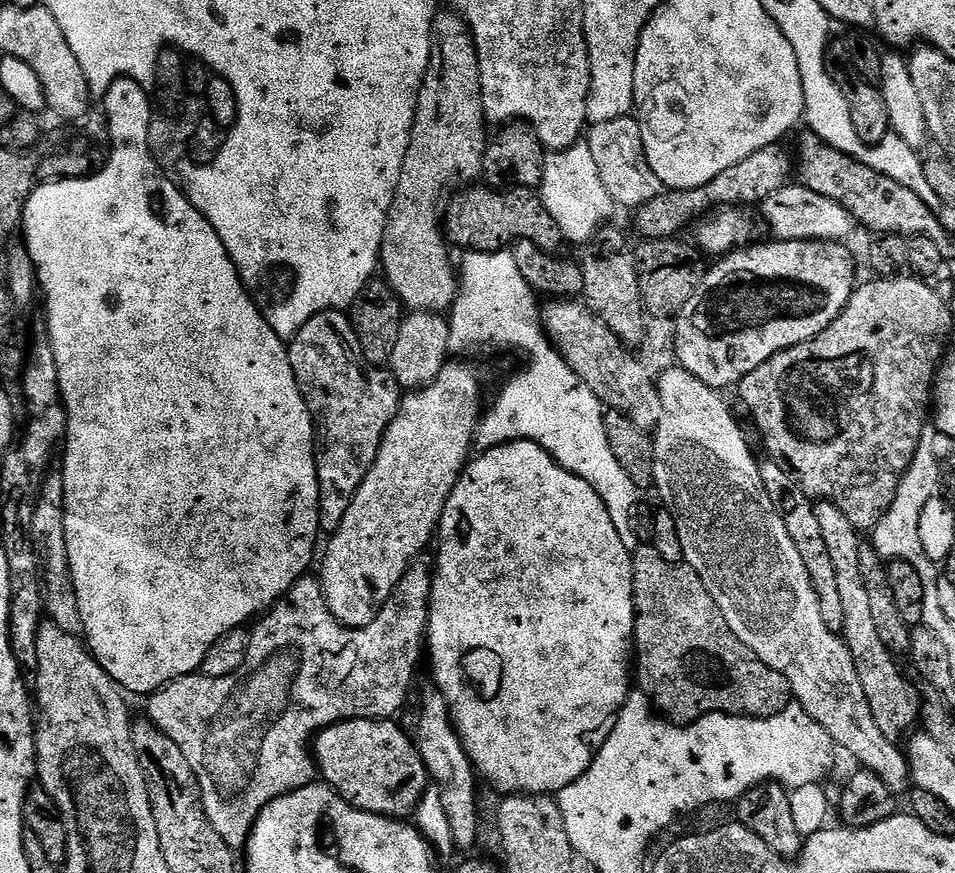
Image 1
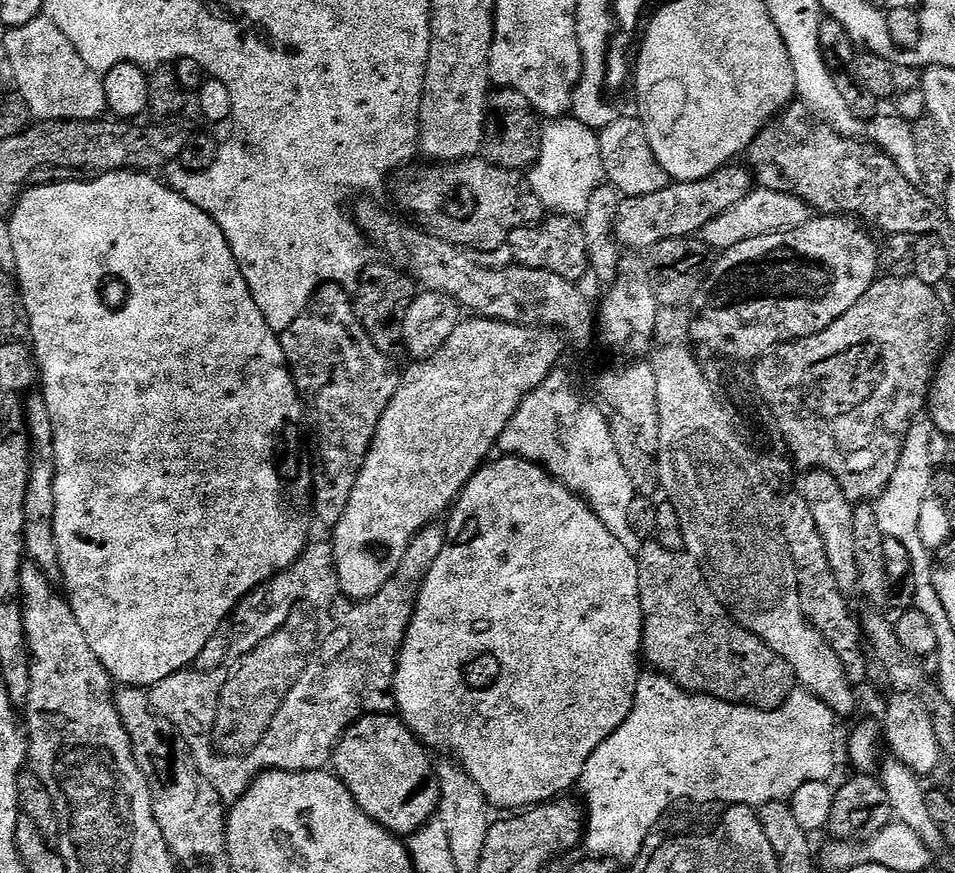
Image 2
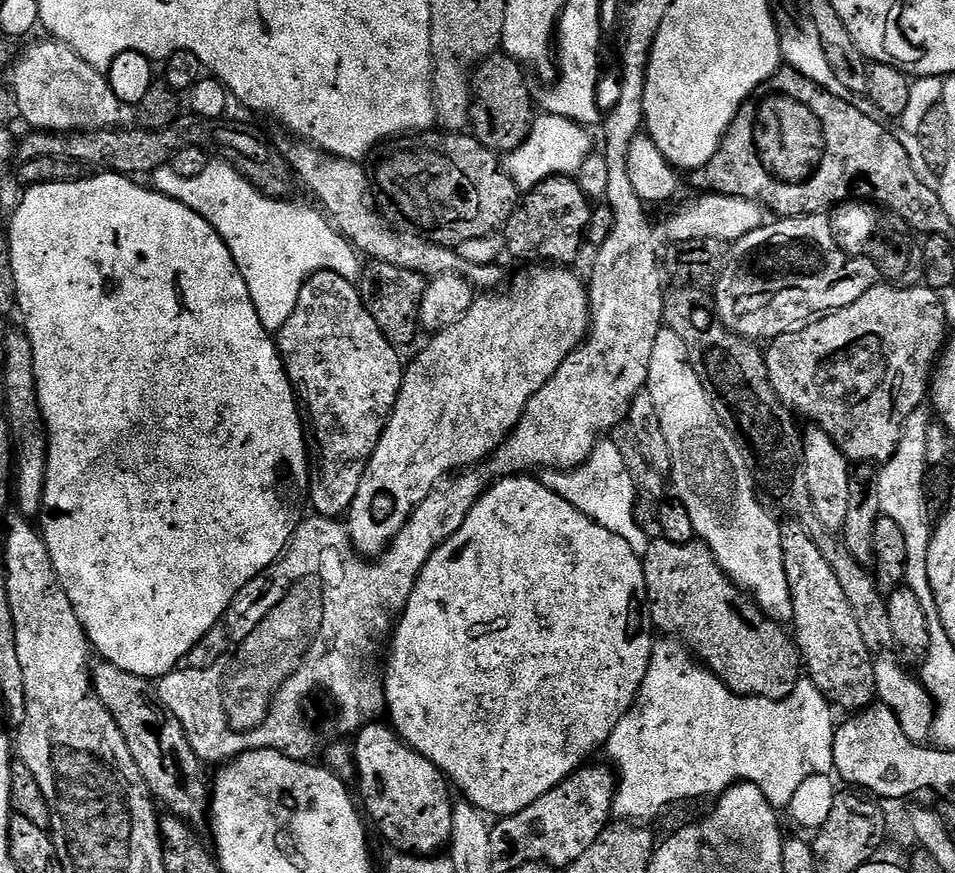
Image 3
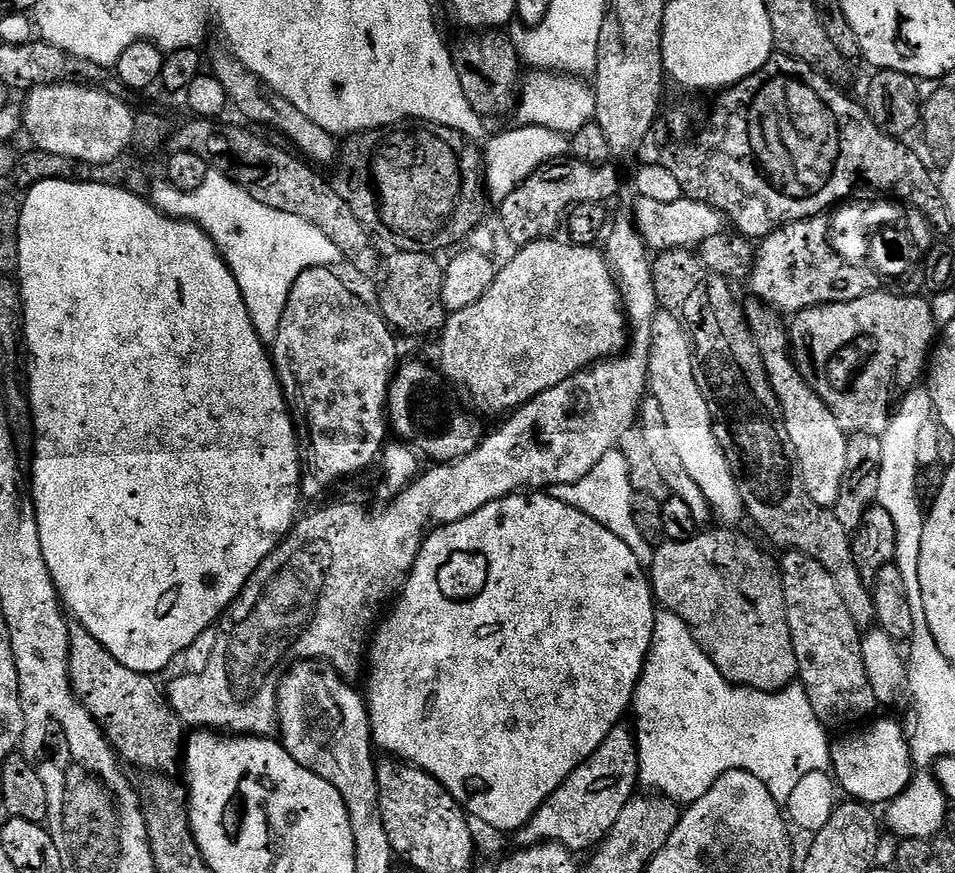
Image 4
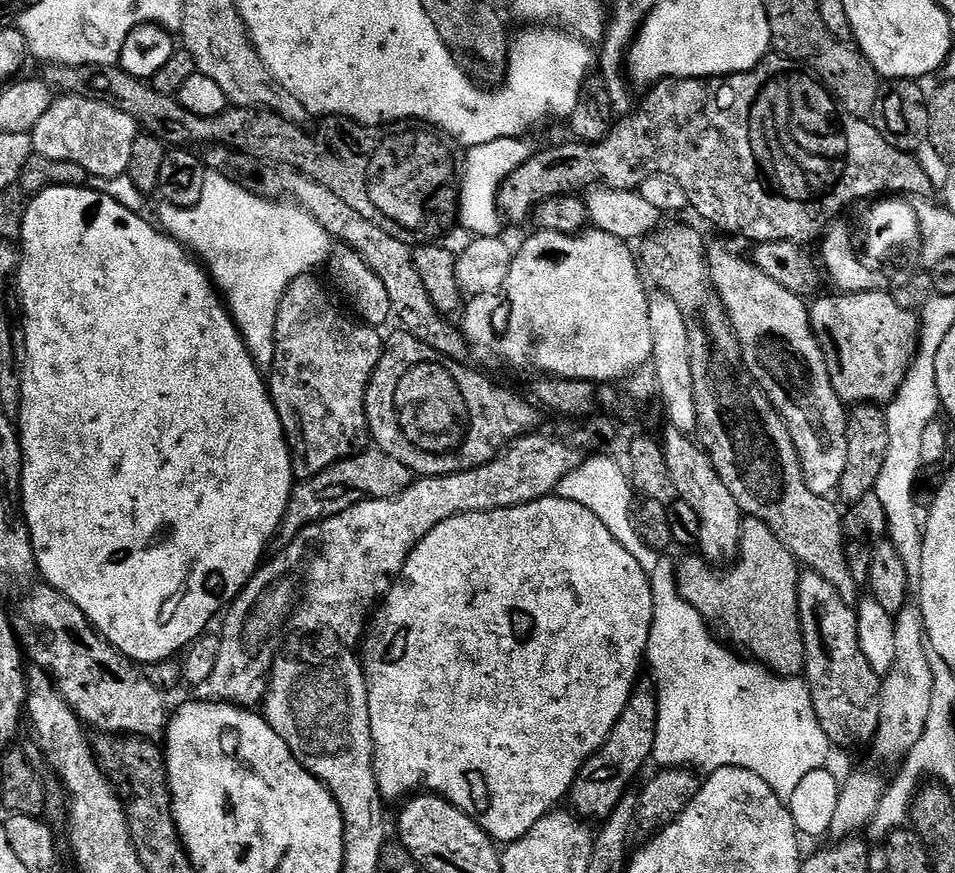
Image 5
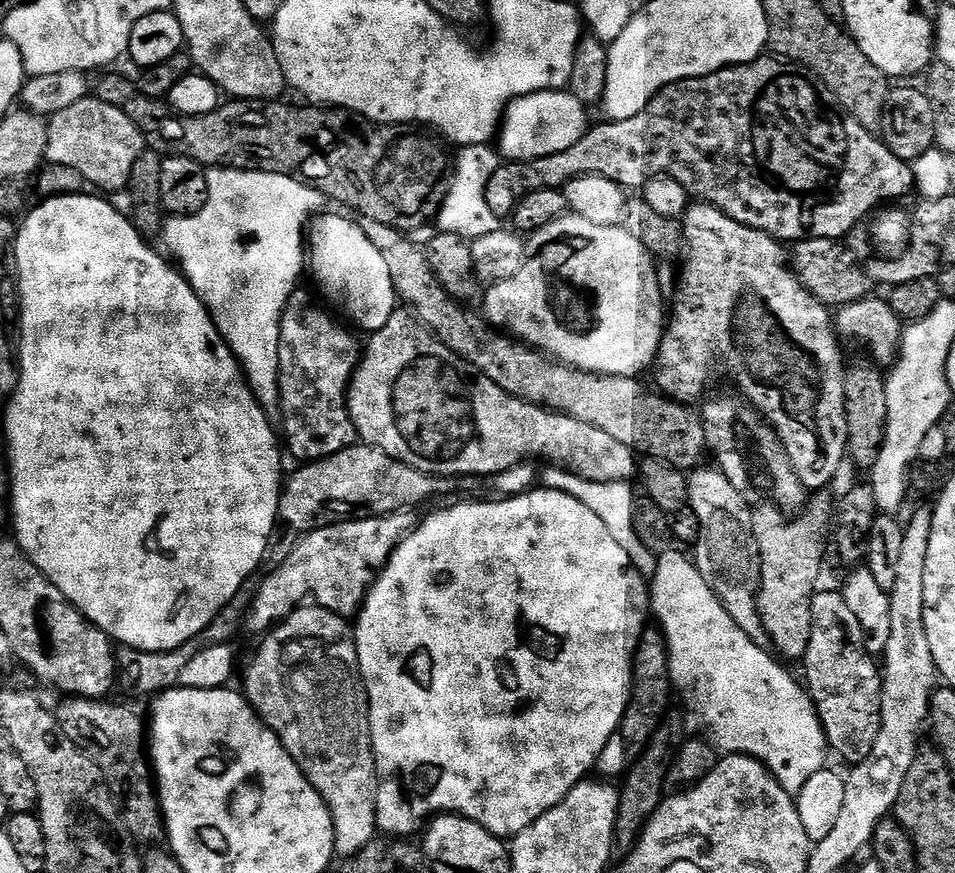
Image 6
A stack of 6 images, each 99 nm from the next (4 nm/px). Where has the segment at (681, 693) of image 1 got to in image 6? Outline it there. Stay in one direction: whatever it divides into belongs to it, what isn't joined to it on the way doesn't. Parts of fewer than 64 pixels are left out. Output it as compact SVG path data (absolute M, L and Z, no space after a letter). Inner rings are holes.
M816 500L811 504L812 501L795 518L789 518L771 502L755 505L752 508L754 538L758 542L760 551L760 593L756 595L756 604L760 608L760 617L764 623L764 629L768 632L771 647L785 661L803 661L806 650L810 646L812 598L818 591L816 583L820 580L820 567L824 564L824 535L827 532L829 535L830 517L834 512L833 501Z

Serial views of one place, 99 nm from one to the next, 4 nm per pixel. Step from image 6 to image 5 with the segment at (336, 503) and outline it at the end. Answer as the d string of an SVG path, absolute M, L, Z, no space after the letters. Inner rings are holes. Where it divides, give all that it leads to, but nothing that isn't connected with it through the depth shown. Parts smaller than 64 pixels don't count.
M365 450L351 456L349 460L322 470L314 478L301 480L292 489L284 520L274 537L275 547L284 548L306 526L316 524L328 516L342 514L350 506L367 500L394 498L400 492L405 492L412 485L413 479L414 473L402 466L398 458L390 458L390 454L379 450Z

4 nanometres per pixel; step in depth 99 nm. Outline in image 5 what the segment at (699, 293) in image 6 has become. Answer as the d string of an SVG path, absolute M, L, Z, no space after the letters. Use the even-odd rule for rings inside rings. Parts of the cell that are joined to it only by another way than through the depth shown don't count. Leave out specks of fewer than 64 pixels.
M713 247L709 251L708 276L712 280L712 287L720 295L720 301L730 318L732 329L736 331L744 355L745 372L749 372L756 383L764 389L770 402L786 422L790 438L794 438L806 486L810 486L810 490L814 490L816 496L831 497L840 487L842 470L846 470L846 430L849 409L838 398L830 382L824 352L812 330L809 305L790 290L778 286L778 282L774 282L774 278L758 270L758 266L752 263L751 259L744 257L743 260L728 248Z

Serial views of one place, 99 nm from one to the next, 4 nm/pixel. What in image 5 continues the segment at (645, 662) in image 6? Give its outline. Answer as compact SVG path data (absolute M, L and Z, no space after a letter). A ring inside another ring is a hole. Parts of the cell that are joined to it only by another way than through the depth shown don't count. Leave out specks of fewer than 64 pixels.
M651 687L633 688L626 702L626 710L622 710L622 714L618 714L618 722L614 722L614 730L610 730L606 742L576 775L570 793L571 811L588 822L607 820L618 802L622 802L624 795L633 787L632 779L643 770L644 763L652 760L654 734L657 730L658 702L655 691Z

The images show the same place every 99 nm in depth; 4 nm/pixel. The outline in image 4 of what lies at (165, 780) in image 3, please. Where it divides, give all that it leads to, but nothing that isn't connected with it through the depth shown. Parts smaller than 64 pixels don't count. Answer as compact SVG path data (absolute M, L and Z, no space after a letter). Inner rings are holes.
M72 622L68 625L70 634L70 654L68 669L70 682L76 697L86 706L86 710L100 724L104 737L112 743L121 761L129 765L137 764L148 774L172 774L181 767L182 749L186 744L186 728L180 723L178 714L168 702L165 689L155 684L151 675L142 672L132 672L114 654L110 654L93 638L82 625Z

